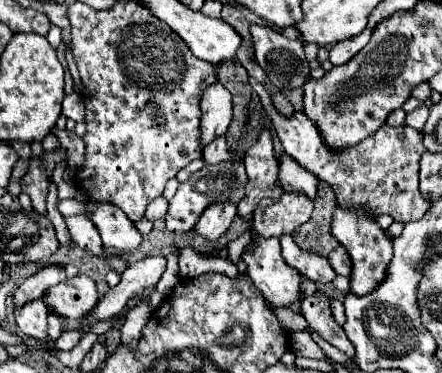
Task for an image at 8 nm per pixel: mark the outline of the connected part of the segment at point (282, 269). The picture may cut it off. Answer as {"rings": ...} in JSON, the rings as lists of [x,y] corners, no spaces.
{"rings":[[[255,236],[251,240],[249,246],[245,246],[241,260],[247,264],[247,276],[251,278],[251,282],[263,292],[265,302],[269,306],[289,306],[293,300],[299,300],[299,282],[301,276],[295,268],[291,268],[283,256],[281,256],[281,246],[279,246],[279,238],[261,238]]]}

